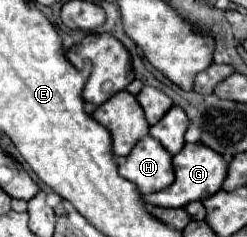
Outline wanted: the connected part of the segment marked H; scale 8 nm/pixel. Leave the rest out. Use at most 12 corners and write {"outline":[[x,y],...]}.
{"outline":[[150,135],[118,173],[142,195],[174,183],[172,157]]}

